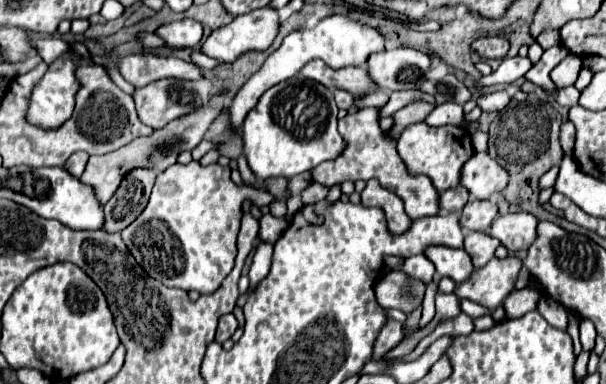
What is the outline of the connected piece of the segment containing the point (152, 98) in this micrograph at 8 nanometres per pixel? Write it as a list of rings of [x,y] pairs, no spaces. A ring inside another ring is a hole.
[[[174,78],[156,80],[142,88],[136,88],[132,98],[140,122],[154,130],[184,114],[190,114],[192,110],[196,110],[196,106],[200,106],[196,94],[186,90],[182,80]]]

